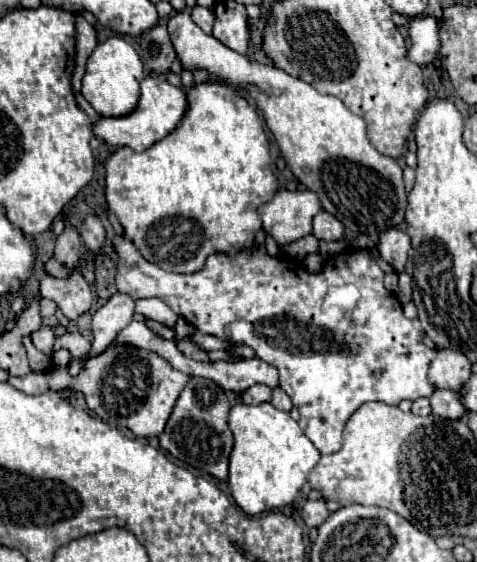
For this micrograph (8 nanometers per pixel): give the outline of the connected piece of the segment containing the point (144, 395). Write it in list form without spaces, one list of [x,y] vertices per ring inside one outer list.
[[[111,343],[103,353],[87,359],[85,369],[77,377],[71,377],[69,387],[79,389],[85,395],[87,407],[105,423],[113,427],[123,423],[137,437],[153,437],[163,433],[175,401],[189,379],[189,375],[175,371],[169,361],[153,351]]]

